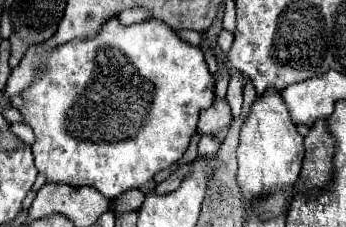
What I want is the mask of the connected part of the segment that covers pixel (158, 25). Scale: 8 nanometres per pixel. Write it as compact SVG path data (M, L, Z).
M112 17L100 27L100 31L94 39L82 39L82 37L72 39L64 45L58 45L50 51L44 51L42 55L38 55L38 59L42 61L40 63L42 71L36 71L36 79L30 83L28 89L24 89L20 93L20 97L24 101L24 105L20 107L22 123L32 127L34 137L36 137L32 143L36 169L38 169L38 173L42 173L46 177L46 183L66 183L70 187L90 185L96 191L100 191L102 195L106 195L108 199L116 199L130 189L140 189L142 185L152 181L158 171L174 165L184 155L192 135L196 133L198 113L214 103L214 77L206 67L202 51L198 47L192 47L192 45L180 41L176 37L176 33L164 21L158 21L158 19L150 19L150 21L142 21L140 25L136 23L136 25L126 27L116 17Z

